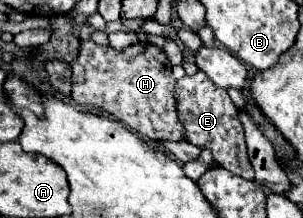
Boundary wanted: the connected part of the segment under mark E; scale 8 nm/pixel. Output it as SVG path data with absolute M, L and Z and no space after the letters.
M201 71L195 75L185 75L175 85L175 101L179 119L185 123L185 139L197 147L207 147L213 153L213 159L227 171L243 177L253 179L253 167L247 159L247 147L243 139L243 125L239 123L239 109L229 99L227 91L215 87Z

